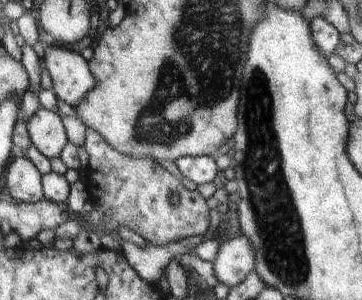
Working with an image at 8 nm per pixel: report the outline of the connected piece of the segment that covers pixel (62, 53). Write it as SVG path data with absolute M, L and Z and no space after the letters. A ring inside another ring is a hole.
M48 45L45 50L45 67L54 79L54 91L59 99L74 108L95 85L94 75L89 73L90 67L79 53L69 51L63 45Z

